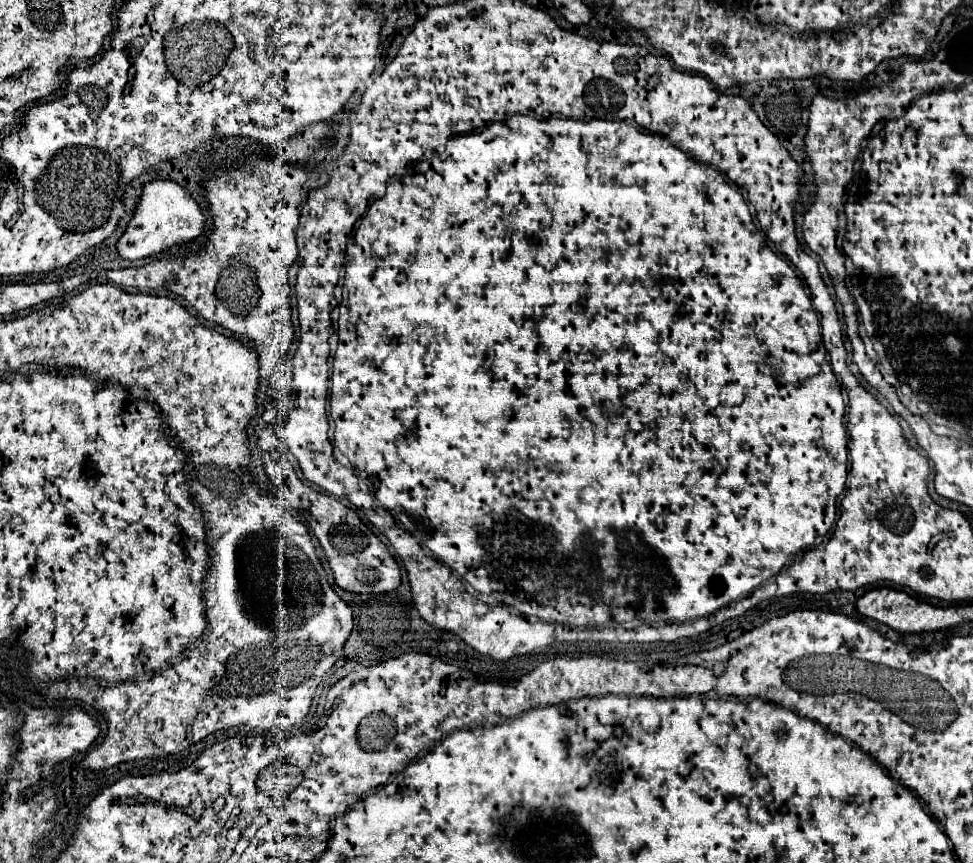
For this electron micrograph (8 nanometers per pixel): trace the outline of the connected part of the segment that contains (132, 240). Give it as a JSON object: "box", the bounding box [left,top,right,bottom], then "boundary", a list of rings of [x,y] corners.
{"box":[116,180,204,260],"boundary":[[[152,180],[142,186],[142,196],[138,198],[132,220],[128,222],[124,234],[120,236],[116,248],[122,258],[140,260],[146,256],[156,256],[162,250],[172,248],[174,244],[182,244],[194,240],[204,230],[204,216],[200,206],[192,200],[192,196],[172,180]]]}

